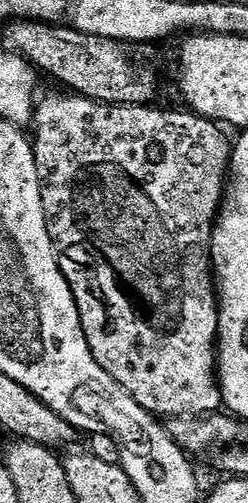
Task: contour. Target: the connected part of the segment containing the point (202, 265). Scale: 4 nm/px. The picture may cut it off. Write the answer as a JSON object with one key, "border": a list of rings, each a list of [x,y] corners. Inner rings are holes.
{"border":[[[60,91],[61,93],[53,93],[50,97],[42,96],[35,105],[35,117],[37,125],[37,137],[33,141],[33,153],[37,156],[37,170],[39,171],[39,179],[41,180],[41,198],[43,199],[43,211],[45,212],[45,222],[49,228],[49,234],[53,240],[54,246],[62,258],[73,256],[73,261],[77,264],[77,273],[81,278],[75,281],[76,288],[73,290],[73,298],[77,300],[77,310],[81,312],[81,326],[85,332],[87,343],[91,347],[91,351],[95,355],[95,359],[99,363],[99,367],[103,367],[103,371],[107,371],[107,375],[111,375],[111,379],[115,379],[129,392],[132,397],[137,400],[148,413],[156,415],[161,419],[172,419],[174,417],[203,417],[213,415],[222,408],[221,387],[219,377],[215,370],[219,365],[219,353],[215,346],[218,344],[217,336],[217,318],[219,316],[219,294],[215,288],[215,274],[213,271],[213,226],[217,224],[217,215],[221,211],[221,202],[227,188],[227,174],[231,168],[231,141],[221,134],[222,126],[218,122],[208,118],[199,117],[192,111],[184,111],[185,113],[172,113],[169,109],[153,109],[152,104],[148,105],[108,105],[102,101],[92,101],[86,97],[78,97],[69,91]],[[109,277],[118,277],[125,285],[109,285]]]}

